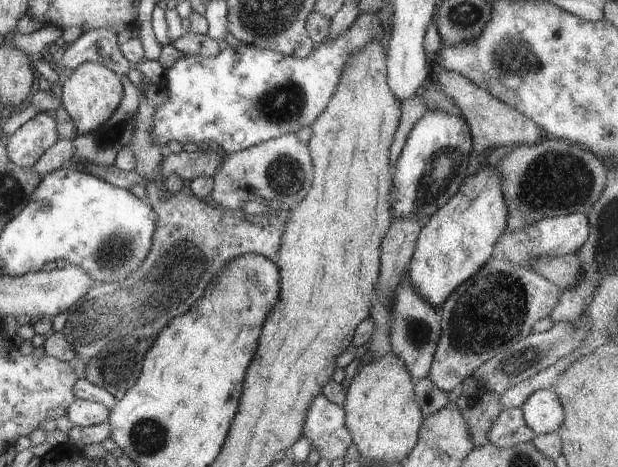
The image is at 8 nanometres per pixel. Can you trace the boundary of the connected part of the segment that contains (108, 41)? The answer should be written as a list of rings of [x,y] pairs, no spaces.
[[[106,29],[84,32],[74,43],[64,45],[54,62],[66,69],[78,68],[83,62],[97,62],[122,77],[138,66],[128,62],[120,52],[117,35]]]

